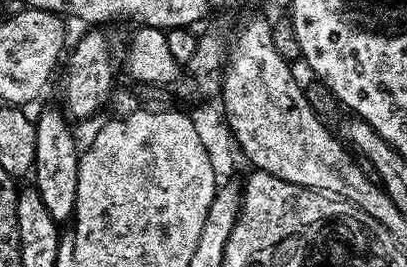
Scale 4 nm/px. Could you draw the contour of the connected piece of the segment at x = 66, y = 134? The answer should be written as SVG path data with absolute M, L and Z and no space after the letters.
M62 108L43 109L39 117L34 118L37 131L37 155L33 170L33 187L45 202L45 211L57 223L70 222L75 216L77 203L77 175L79 174L80 146L75 146L75 137L71 134L72 122L65 116Z

